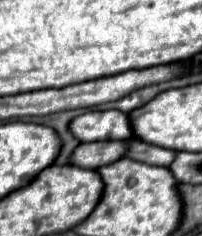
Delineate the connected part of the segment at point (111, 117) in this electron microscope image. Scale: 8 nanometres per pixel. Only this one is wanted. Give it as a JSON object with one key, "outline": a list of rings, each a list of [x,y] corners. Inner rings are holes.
{"outline":[[[120,110],[86,112],[72,120],[70,130],[80,142],[126,140],[126,138],[134,136],[132,124],[130,124],[130,114],[120,112]]]}

